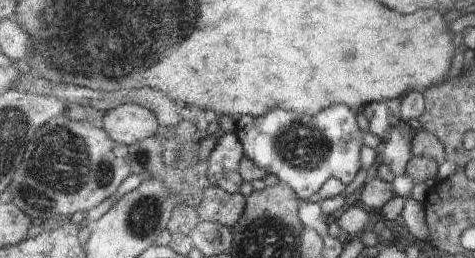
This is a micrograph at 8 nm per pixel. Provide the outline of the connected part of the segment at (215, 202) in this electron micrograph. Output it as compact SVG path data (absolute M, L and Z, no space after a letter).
M211 184L202 191L201 201L196 208L203 222L217 222L231 228L246 211L246 197L240 192L227 192Z

